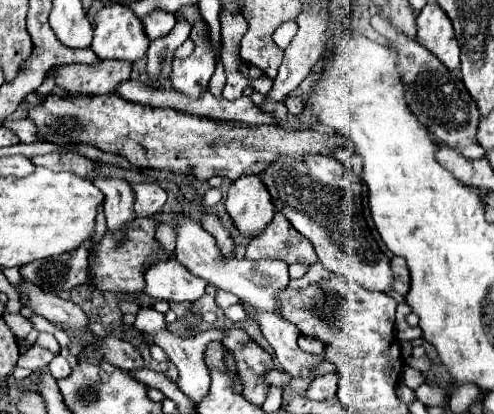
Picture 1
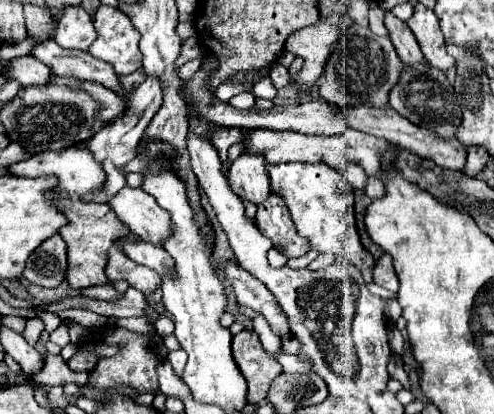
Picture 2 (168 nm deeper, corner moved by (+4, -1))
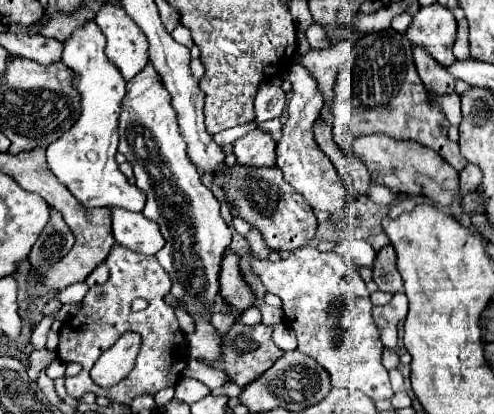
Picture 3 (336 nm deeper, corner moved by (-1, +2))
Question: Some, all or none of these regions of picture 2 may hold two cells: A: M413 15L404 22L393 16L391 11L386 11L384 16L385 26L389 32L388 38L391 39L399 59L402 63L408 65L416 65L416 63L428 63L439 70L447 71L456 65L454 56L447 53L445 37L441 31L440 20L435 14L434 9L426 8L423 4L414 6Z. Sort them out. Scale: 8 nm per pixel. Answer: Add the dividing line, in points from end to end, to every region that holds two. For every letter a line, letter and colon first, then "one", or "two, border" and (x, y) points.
A: two, border (406, 22), (416, 42), (426, 62)

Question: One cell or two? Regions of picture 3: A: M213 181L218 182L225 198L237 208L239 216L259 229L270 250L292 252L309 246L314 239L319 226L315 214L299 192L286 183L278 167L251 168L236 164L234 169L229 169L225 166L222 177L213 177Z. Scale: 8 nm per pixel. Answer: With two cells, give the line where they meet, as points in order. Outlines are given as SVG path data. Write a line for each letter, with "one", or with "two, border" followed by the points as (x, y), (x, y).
A: one

